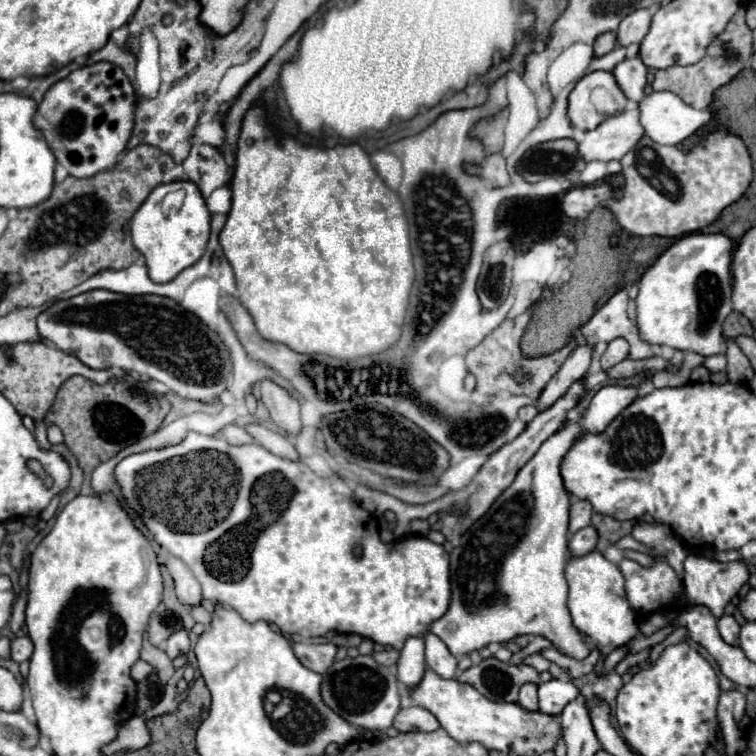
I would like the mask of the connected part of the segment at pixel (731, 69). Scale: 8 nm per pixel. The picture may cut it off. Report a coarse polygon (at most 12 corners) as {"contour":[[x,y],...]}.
{"contour":[[743,4],[697,64],[657,70],[671,90],[705,110],[753,56]]}

